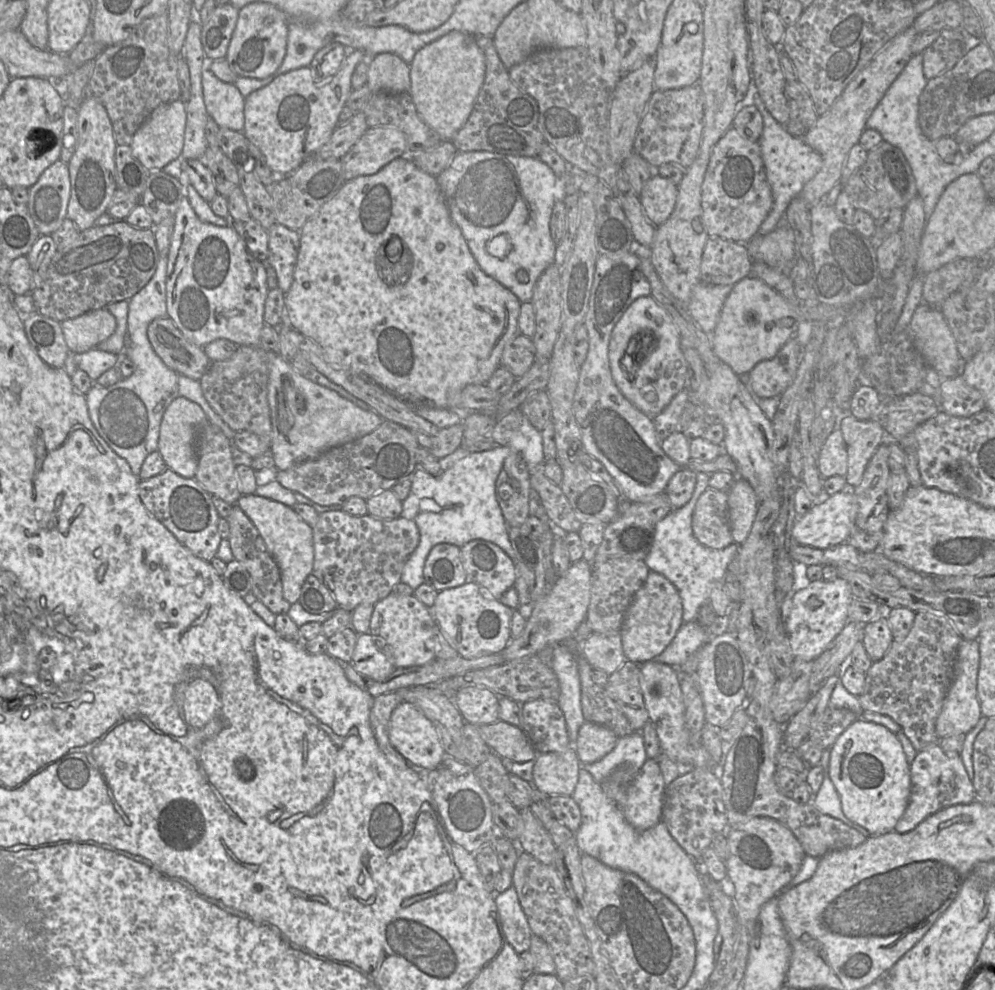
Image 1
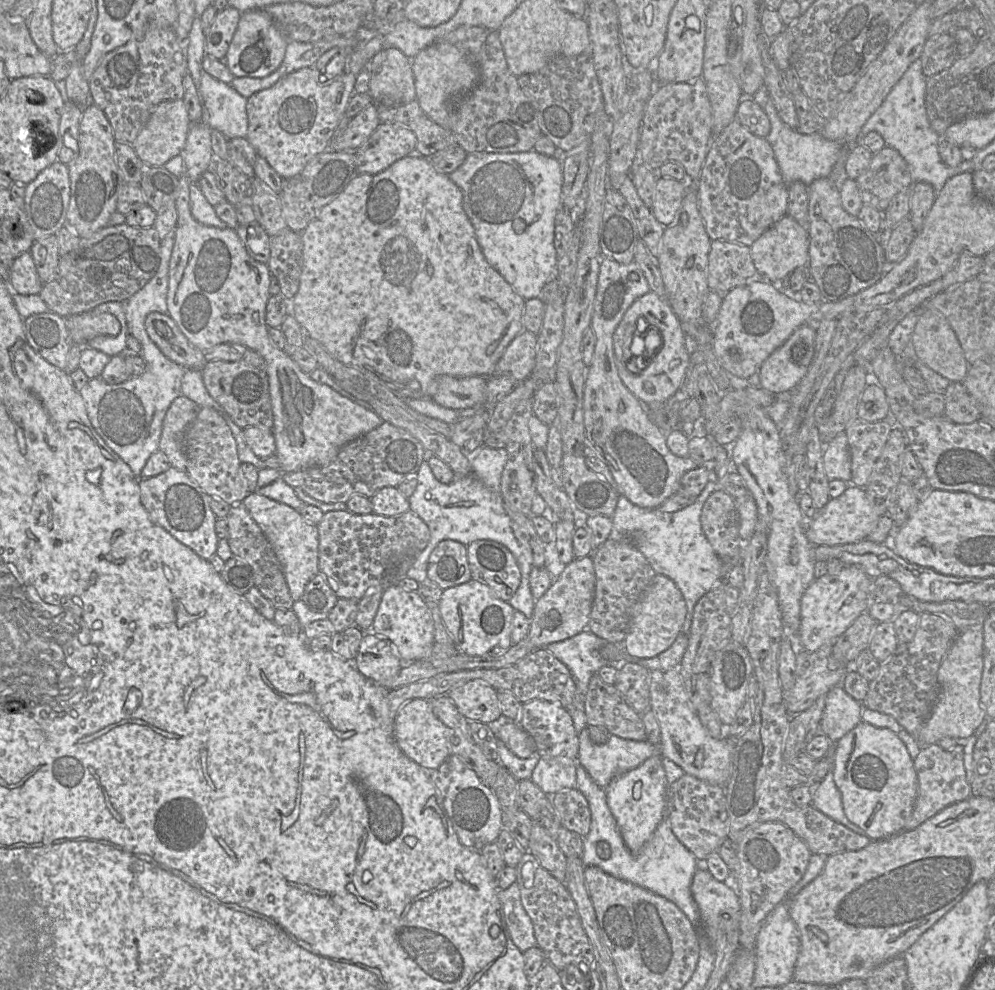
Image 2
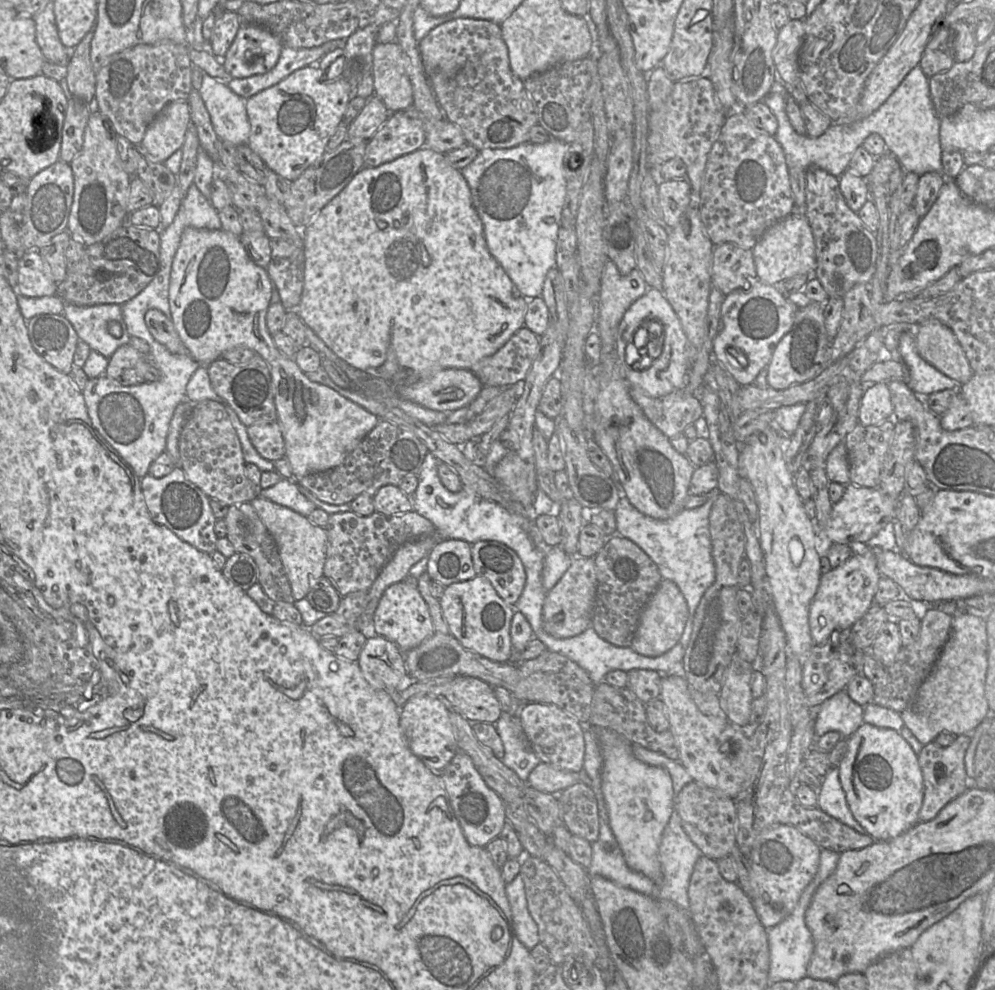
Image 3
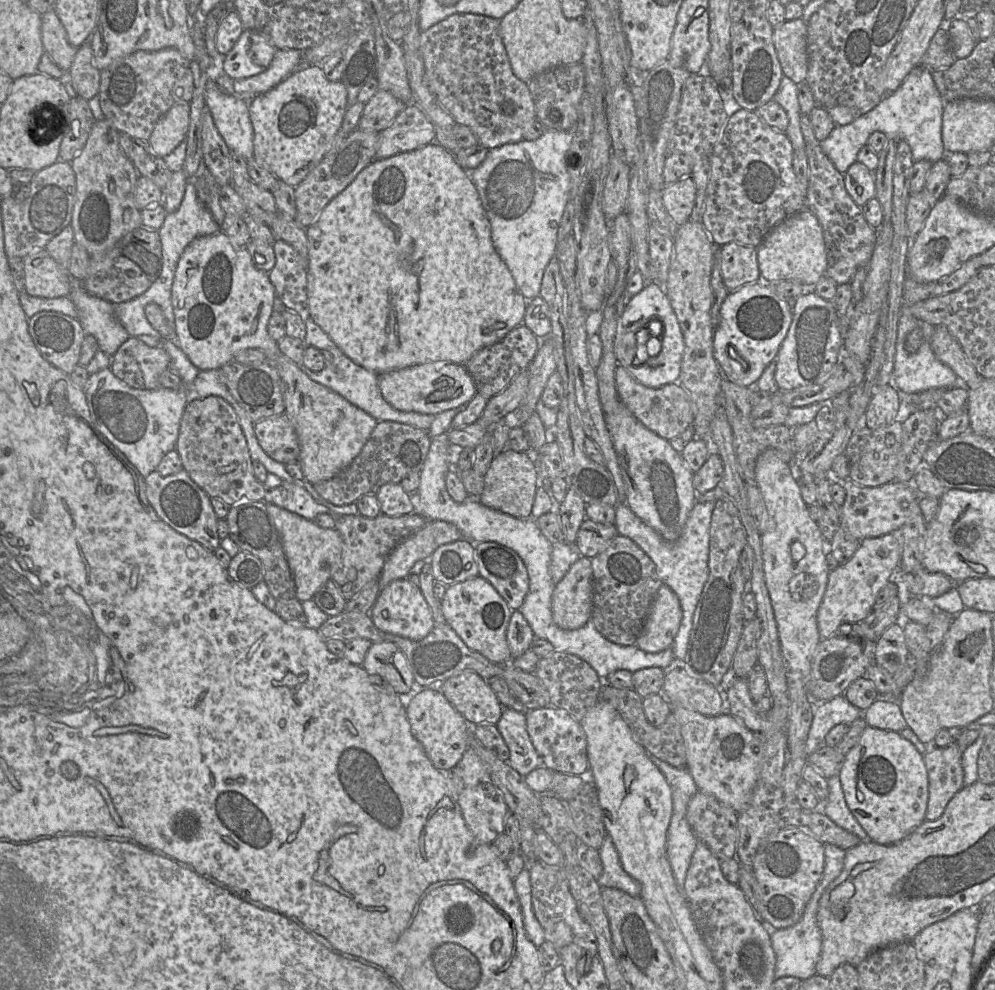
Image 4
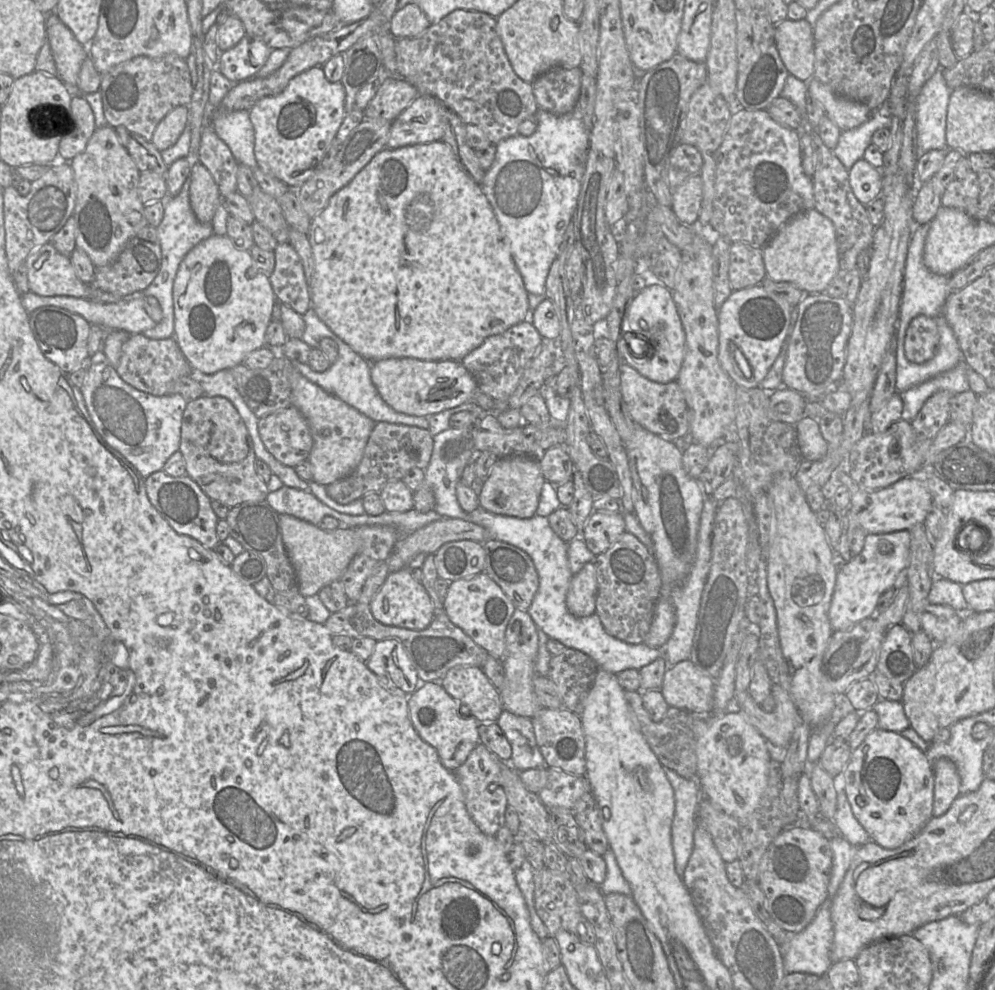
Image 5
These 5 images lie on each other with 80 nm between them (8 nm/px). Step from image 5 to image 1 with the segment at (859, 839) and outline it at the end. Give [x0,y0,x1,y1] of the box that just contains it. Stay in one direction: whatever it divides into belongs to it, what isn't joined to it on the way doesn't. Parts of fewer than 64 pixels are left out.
[811,773,871,838]

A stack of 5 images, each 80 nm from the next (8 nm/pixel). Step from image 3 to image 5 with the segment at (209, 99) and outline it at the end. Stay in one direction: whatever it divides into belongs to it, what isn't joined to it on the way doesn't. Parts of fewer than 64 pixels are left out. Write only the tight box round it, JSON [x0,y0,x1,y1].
[210,110,258,167]

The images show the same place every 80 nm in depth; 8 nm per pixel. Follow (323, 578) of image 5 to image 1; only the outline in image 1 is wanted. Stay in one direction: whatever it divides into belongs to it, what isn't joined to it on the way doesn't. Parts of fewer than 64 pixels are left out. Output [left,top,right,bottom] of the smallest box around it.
[237,494,313,604]

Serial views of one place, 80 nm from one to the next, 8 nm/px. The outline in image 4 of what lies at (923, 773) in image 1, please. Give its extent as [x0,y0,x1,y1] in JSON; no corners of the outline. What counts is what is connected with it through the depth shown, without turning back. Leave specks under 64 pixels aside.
[924,729,978,821]

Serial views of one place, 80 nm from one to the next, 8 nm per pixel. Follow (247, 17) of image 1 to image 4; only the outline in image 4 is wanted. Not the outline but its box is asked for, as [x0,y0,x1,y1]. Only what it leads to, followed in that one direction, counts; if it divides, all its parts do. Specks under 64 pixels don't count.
[223,30,276,79]

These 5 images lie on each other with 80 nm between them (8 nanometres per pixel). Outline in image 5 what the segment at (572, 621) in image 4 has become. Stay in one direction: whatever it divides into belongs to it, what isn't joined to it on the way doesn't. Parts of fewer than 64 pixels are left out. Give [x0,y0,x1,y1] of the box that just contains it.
[567,562,597,617]

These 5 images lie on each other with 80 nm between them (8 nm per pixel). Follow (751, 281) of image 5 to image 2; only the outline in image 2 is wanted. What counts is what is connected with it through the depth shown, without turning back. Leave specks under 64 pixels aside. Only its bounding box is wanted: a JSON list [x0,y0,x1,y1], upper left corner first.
[707,240,758,294]

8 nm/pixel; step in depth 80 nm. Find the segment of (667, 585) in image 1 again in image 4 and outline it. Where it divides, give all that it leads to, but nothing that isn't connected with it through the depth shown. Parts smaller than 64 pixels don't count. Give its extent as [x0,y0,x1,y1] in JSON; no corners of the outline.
[635,584,682,652]

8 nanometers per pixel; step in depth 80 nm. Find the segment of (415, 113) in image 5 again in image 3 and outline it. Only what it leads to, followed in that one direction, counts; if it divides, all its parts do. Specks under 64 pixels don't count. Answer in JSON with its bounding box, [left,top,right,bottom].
[364,111,425,168]

